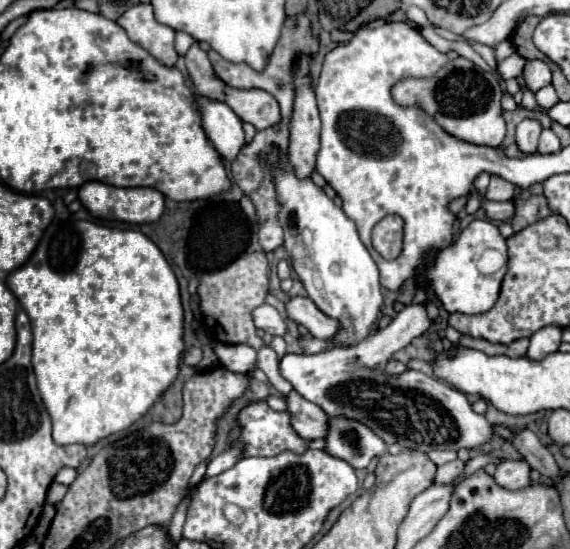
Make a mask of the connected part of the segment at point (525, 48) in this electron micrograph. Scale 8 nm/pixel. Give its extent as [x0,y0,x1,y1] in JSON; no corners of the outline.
[512,17,542,59]

